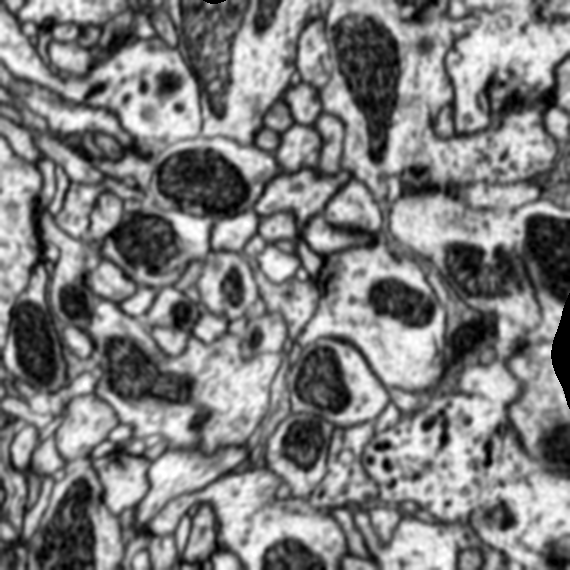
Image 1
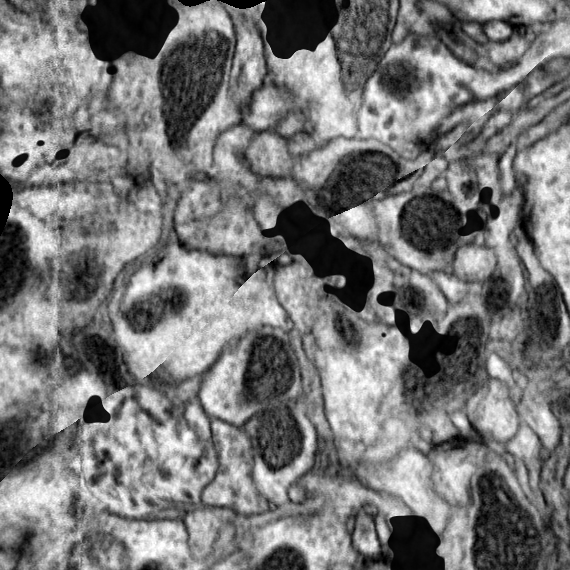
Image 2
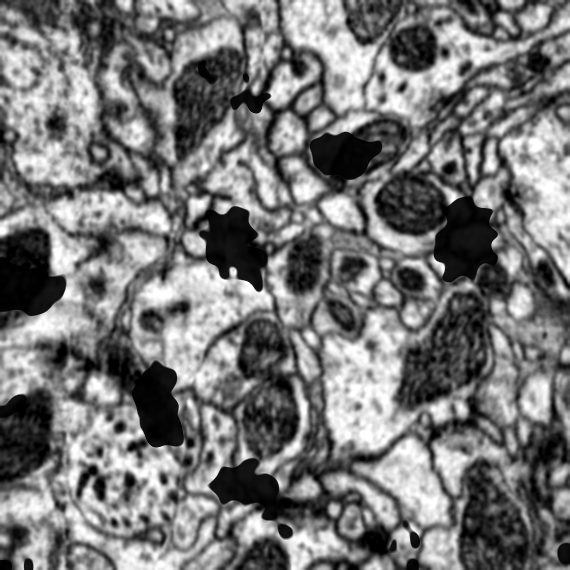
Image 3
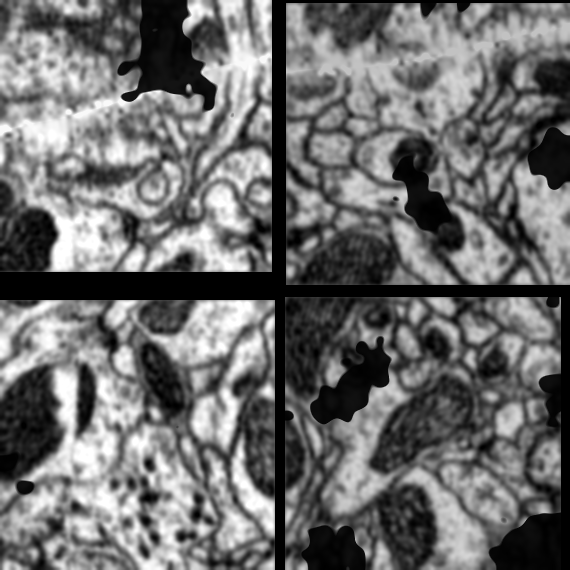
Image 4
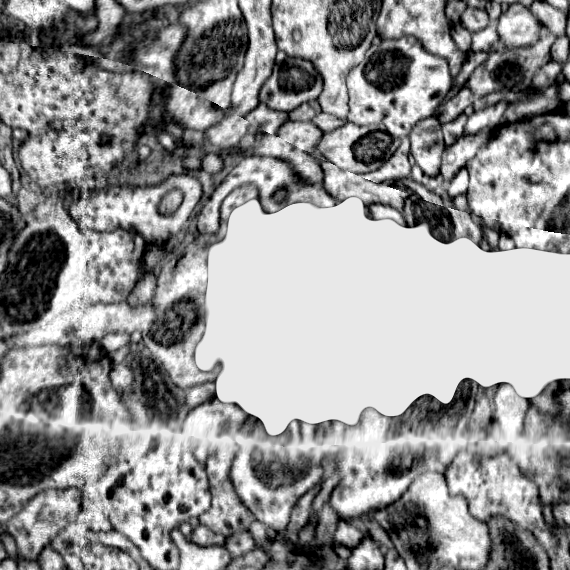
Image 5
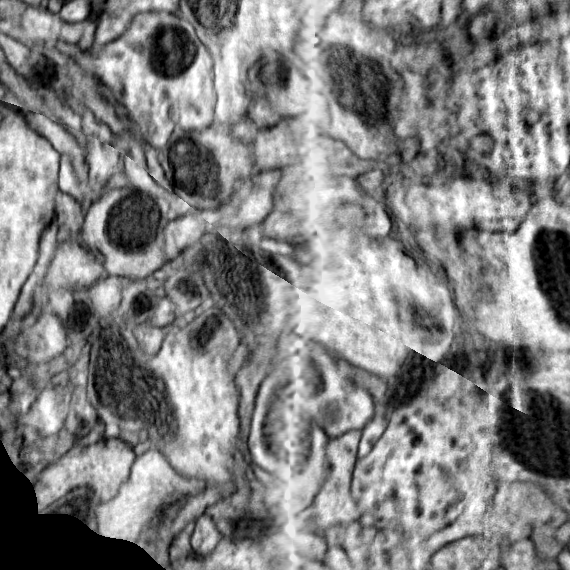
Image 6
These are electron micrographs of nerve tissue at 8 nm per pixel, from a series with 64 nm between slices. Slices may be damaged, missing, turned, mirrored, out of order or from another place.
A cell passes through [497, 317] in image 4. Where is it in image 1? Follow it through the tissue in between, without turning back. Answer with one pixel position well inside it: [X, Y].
[109, 281]

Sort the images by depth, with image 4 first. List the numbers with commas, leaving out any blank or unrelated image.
4, 5, 6, 3, 2, 1

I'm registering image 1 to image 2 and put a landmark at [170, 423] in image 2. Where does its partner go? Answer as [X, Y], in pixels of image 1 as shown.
[412, 428]

